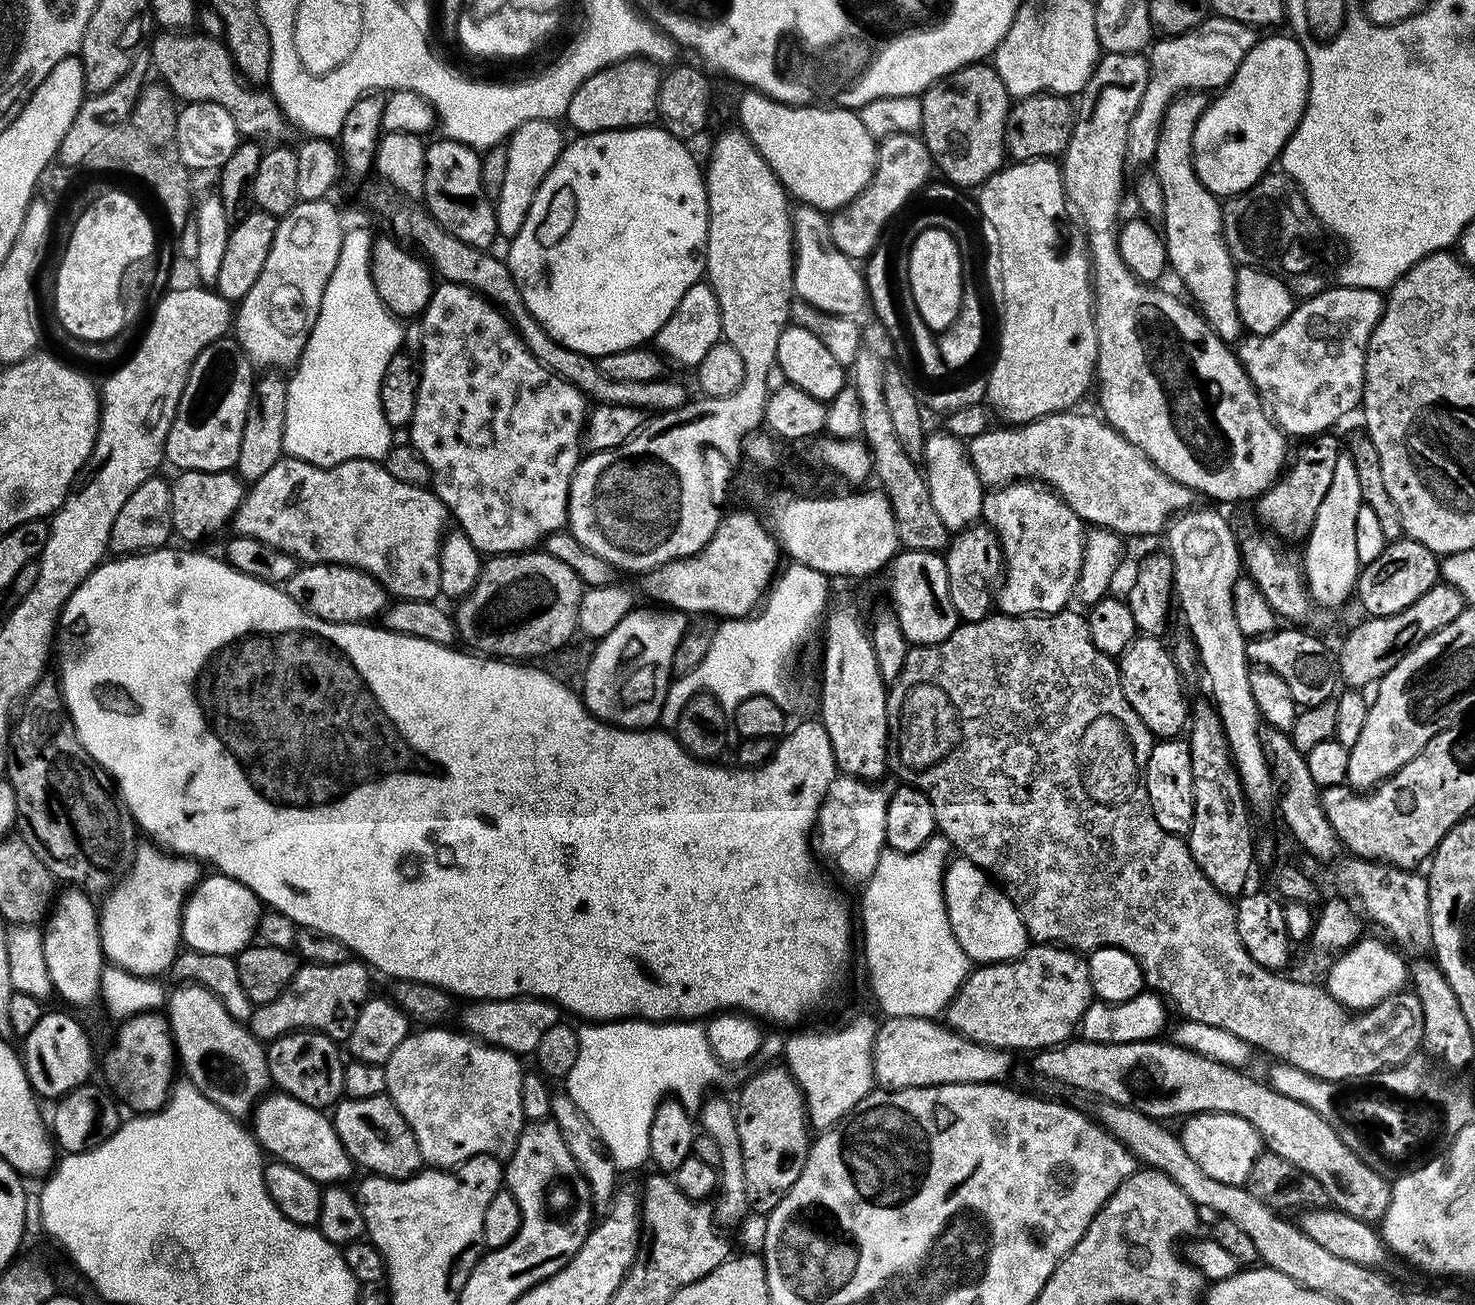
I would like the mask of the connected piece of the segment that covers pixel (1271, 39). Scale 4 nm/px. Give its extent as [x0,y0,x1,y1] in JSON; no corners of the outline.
[1192,34,1310,198]

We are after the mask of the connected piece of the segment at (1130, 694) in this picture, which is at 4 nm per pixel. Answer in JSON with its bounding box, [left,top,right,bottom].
[1118,635,1190,738]

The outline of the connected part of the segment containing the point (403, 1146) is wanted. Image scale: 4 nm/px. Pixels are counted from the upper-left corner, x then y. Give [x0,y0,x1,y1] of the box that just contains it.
[331,1094,422,1180]

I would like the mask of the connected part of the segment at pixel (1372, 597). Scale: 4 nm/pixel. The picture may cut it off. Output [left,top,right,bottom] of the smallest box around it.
[1355,538,1440,616]

